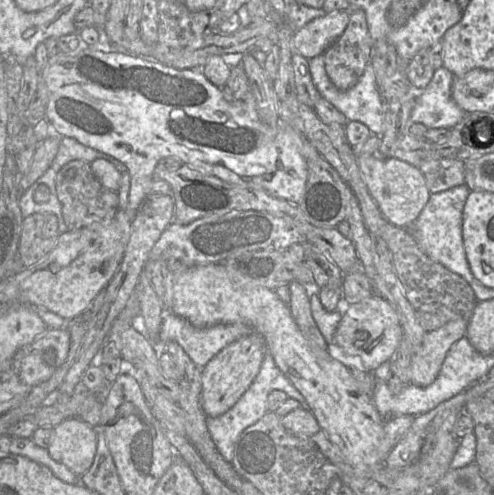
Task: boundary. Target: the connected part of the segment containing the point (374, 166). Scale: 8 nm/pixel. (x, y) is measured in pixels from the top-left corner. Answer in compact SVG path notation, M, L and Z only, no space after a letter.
M357 154L357 163L367 189L384 218L400 228L411 227L431 195L418 167L395 157L376 154Z

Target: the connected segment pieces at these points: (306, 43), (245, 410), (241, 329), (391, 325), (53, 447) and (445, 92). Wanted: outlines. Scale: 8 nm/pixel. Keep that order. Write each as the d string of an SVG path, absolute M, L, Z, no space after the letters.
M334 11L311 20L293 32L292 53L296 52L308 60L323 54L343 34L348 22L348 11Z
M266 352L259 373L244 392L236 404L224 414L217 417L207 417L207 428L218 452L229 463L234 457L234 450L240 434L249 426L259 421L267 412L267 398L270 392L280 390L285 392L289 398L297 400L301 408L310 410L301 392L292 384L288 377L277 367L270 353Z
M163 308L162 324L156 344L177 342L201 369L227 345L256 333L241 323L220 323L199 327Z
M377 293L356 304L350 304L342 315L334 335L334 343L342 352L358 358L364 369L369 372L374 371L383 362L390 361L401 339L402 329L395 310Z
M69 418L53 428L47 451L52 459L78 476L92 466L97 450L93 427L79 418Z
M443 66L436 69L429 84L418 92L409 122L421 123L428 129L454 127L465 112L452 99L453 79L454 75Z

